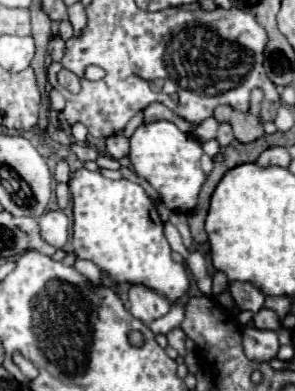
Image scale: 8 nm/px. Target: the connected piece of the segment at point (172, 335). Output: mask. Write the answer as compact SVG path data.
M176 327L176 329L172 329L166 337L168 337L168 345L170 345L170 347L174 347L174 349L184 357L184 355L186 355L186 349L184 349L186 335L184 335L184 331L182 331L180 327Z

